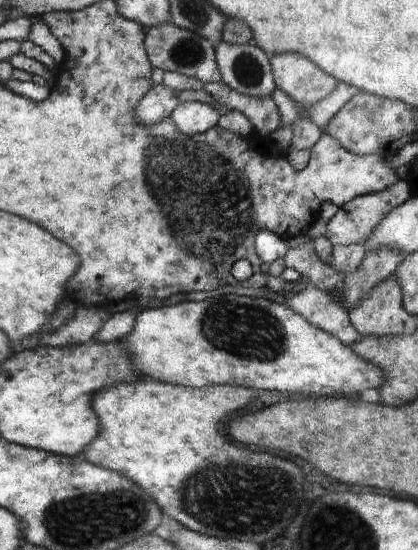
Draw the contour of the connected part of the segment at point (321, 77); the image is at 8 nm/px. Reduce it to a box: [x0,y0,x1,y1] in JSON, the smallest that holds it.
[271,53,337,109]

